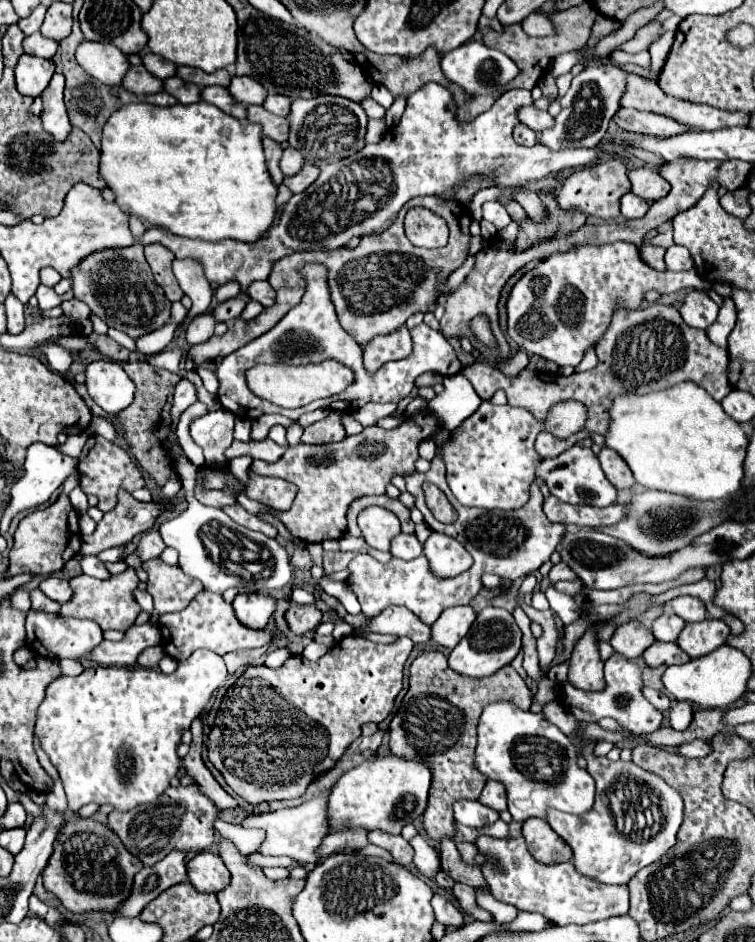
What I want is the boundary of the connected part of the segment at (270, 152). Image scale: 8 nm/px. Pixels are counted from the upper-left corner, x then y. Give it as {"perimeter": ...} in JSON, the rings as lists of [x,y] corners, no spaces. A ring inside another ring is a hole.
{"perimeter":[[[263,136],[263,152],[265,152],[265,158],[267,158],[265,164],[267,164],[267,170],[271,174],[271,180],[273,180],[275,186],[279,186],[283,182],[283,174],[279,170],[279,158],[281,158],[283,148],[275,140]]]}

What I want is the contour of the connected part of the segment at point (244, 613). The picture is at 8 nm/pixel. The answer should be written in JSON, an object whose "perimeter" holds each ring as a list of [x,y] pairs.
{"perimeter":[[[237,594],[233,600],[233,610],[243,626],[261,630],[275,612],[275,598],[267,594]]]}

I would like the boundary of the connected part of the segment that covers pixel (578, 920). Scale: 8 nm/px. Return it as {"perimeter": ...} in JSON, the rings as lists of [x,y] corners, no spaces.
{"perimeter":[[[481,834],[477,836],[475,844],[485,856],[481,872],[489,884],[491,894],[501,902],[517,906],[519,910],[539,912],[557,926],[591,924],[613,916],[625,916],[629,912],[629,890],[625,884],[609,886],[595,878],[587,878],[577,872],[573,862],[543,864],[531,856],[523,836],[501,840]]]}

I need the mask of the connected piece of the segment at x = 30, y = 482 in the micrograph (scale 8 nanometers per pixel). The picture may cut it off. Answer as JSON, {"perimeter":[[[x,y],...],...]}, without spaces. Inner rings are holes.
{"perimeter":[[[35,442],[27,448],[27,460],[25,460],[25,474],[21,476],[21,480],[17,480],[17,484],[11,488],[11,502],[3,514],[3,520],[1,520],[1,528],[3,528],[3,522],[5,524],[5,532],[9,528],[9,522],[11,518],[21,512],[21,510],[27,510],[27,508],[35,508],[43,502],[47,502],[51,498],[51,494],[65,482],[67,476],[75,474],[77,472],[77,466],[79,466],[79,458],[73,458],[73,456],[67,456],[63,454],[57,446],[47,446],[43,442]]]}

